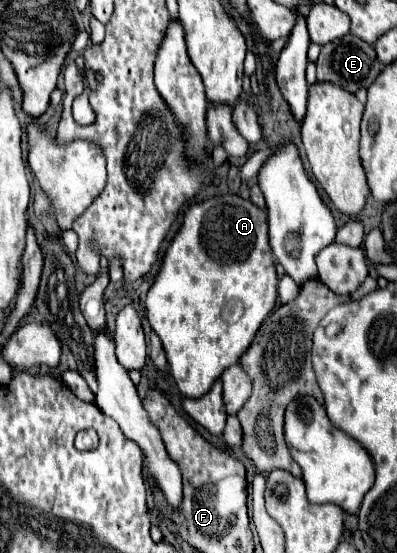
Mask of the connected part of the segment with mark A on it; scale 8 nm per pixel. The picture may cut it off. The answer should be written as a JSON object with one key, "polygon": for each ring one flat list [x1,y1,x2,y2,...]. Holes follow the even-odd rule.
{"polygon":[[234,194,192,204,184,214,184,222,168,246,162,268,146,296,146,316,152,330,164,344,168,366,178,390,192,400,204,396,226,366,240,362,240,356,250,348,260,324,276,308,276,302,278,274,274,268,272,250,268,248,266,212,256,208,250,200],[232,302,238,304,238,310,226,318,224,308]]}

